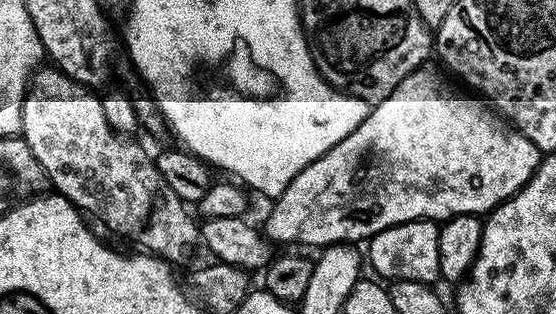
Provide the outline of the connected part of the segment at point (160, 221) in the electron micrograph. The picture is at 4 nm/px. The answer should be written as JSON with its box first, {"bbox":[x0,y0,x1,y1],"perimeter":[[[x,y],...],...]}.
{"bbox":[20,65,207,269],"perimeter":[[[52,65],[43,67],[34,70],[29,80],[29,90],[25,92],[21,110],[20,134],[27,141],[31,153],[35,153],[39,165],[43,165],[52,190],[73,202],[78,211],[85,213],[89,210],[107,230],[118,231],[123,238],[138,243],[141,246],[138,248],[170,265],[193,269],[204,264],[207,252],[198,220],[191,214],[190,208],[175,197],[167,181],[163,181],[163,173],[159,173],[154,156],[133,143],[137,141],[115,133],[115,129],[107,125],[101,99],[93,96],[96,94],[90,88],[76,83]]]}

